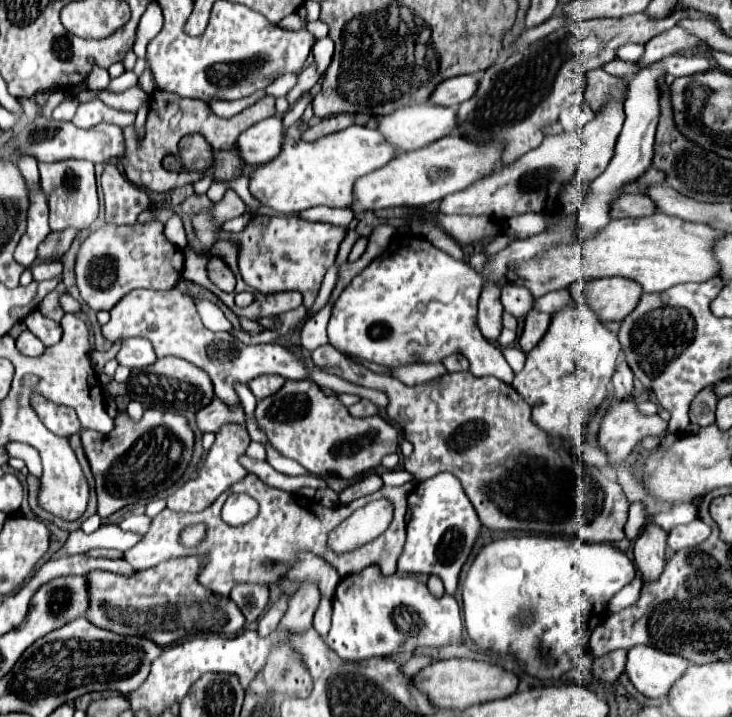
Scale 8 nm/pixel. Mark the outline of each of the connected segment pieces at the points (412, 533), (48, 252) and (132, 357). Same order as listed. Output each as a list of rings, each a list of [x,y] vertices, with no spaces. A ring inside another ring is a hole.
[[[440,473],[418,483],[408,497],[408,541],[398,559],[398,573],[438,575],[446,587],[446,593],[454,595],[460,571],[480,535],[480,527],[482,523],[476,515],[476,509],[472,509],[472,503],[466,497],[460,481],[452,473]]]
[[[64,229],[64,231],[54,231],[54,233],[50,233],[50,235],[38,245],[38,257],[40,257],[40,259],[58,259],[58,257],[62,257],[62,255],[70,249],[76,233],[78,233],[76,229]]]
[[[130,338],[122,343],[120,351],[116,353],[118,365],[124,365],[128,369],[136,367],[148,367],[156,361],[156,354],[152,345],[142,338]]]

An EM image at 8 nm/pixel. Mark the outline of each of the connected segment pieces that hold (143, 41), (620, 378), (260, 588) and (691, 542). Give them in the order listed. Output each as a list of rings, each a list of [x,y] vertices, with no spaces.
[[[150,3],[150,7],[146,9],[146,13],[140,19],[138,25],[138,35],[136,35],[136,43],[134,43],[134,53],[138,58],[145,58],[146,45],[148,41],[152,41],[160,29],[162,29],[162,9],[158,3]]]
[[[620,361],[618,369],[612,377],[612,385],[614,385],[614,399],[616,401],[626,401],[626,399],[634,399],[632,391],[634,391],[634,377],[632,371],[628,371],[628,363]]]
[[[236,585],[230,597],[238,605],[246,621],[252,623],[264,613],[268,605],[268,587],[266,585]]]
[[[700,519],[686,523],[686,525],[676,525],[670,533],[668,533],[668,547],[672,551],[680,551],[686,547],[696,547],[702,541],[706,541],[710,535],[710,527],[706,523],[702,523]]]

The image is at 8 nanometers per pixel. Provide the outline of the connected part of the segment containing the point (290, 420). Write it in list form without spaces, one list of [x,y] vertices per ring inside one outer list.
[[[312,379],[286,381],[278,393],[258,401],[254,409],[254,417],[256,417],[256,425],[264,431],[270,447],[274,447],[282,457],[298,461],[304,469],[308,469],[314,475],[336,473],[340,477],[350,479],[354,475],[378,467],[384,455],[398,451],[398,431],[390,423],[386,423],[378,415],[368,419],[354,419],[336,395],[326,395]]]

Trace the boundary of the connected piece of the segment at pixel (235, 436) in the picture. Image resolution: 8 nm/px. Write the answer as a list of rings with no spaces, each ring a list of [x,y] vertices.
[[[224,425],[224,429],[220,429],[216,433],[216,441],[212,445],[212,449],[206,455],[204,467],[200,469],[198,477],[194,481],[184,483],[172,497],[168,497],[168,509],[172,511],[180,511],[180,513],[198,513],[208,509],[230,485],[242,481],[246,477],[246,469],[238,463],[238,457],[244,455],[246,447],[250,443],[250,435],[244,427],[240,425]]]

